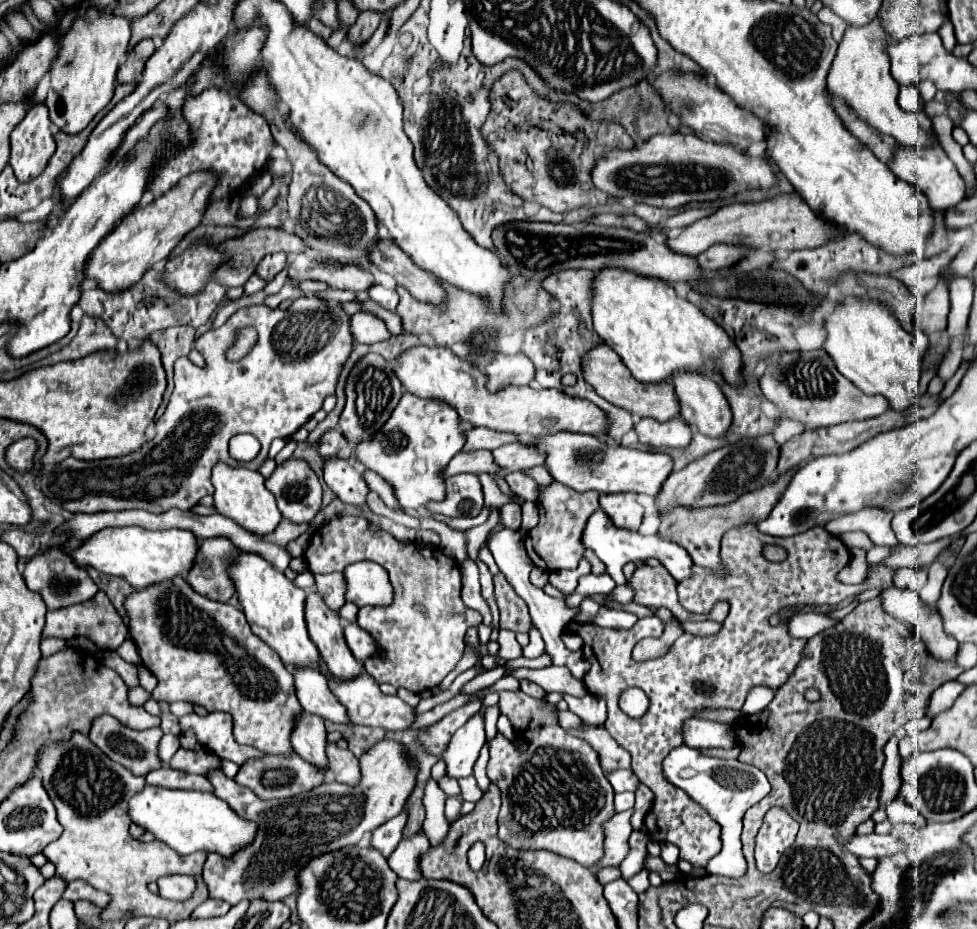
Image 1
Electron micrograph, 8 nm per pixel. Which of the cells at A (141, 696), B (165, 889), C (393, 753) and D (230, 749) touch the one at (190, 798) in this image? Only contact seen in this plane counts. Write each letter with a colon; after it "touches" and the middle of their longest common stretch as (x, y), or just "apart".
A: apart
B: apart
C: touches (239, 815)
D: apart

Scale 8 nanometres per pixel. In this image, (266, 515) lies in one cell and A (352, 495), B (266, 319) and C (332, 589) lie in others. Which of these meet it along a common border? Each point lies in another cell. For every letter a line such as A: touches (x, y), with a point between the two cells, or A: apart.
A: apart
B: touches (227, 465)
C: apart

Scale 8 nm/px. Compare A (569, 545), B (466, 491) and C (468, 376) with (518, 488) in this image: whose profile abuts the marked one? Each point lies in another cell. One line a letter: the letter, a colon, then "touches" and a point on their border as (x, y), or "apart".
A: touches (536, 492)
B: apart
C: apart

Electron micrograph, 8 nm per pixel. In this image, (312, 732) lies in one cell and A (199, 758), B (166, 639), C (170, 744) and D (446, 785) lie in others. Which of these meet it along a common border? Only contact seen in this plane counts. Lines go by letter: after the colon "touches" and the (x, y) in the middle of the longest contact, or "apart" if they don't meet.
A: apart
B: touches (293, 731)
C: apart
D: apart

